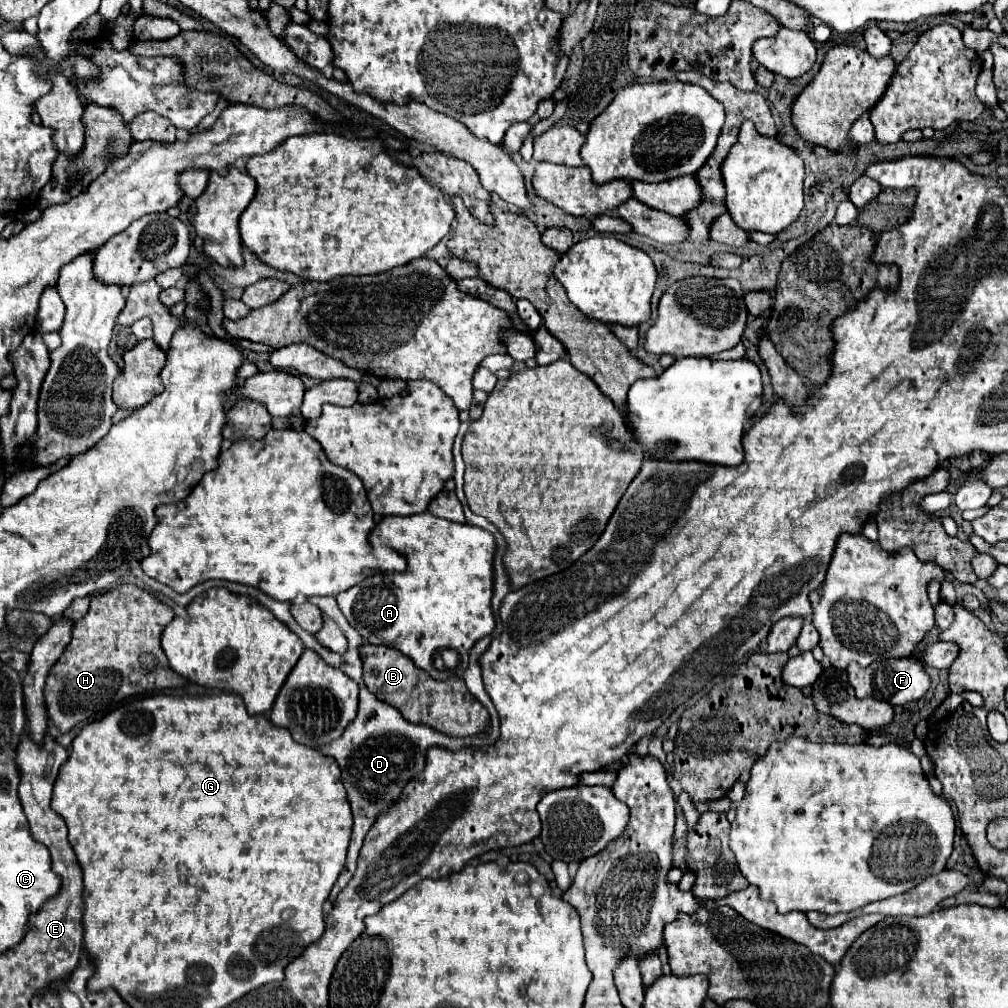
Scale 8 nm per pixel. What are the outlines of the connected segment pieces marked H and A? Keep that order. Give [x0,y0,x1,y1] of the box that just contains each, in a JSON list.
[[45,584,187,732],[337,512,495,680]]

